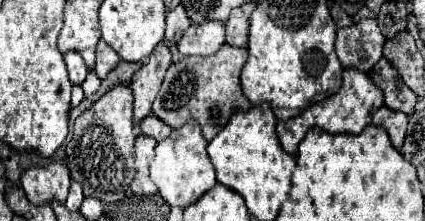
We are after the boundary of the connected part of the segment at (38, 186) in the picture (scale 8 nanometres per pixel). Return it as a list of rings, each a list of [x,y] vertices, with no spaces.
[[[51,161],[45,167],[31,165],[21,175],[21,187],[25,189],[29,201],[35,205],[49,203],[51,199],[65,201],[69,183],[69,169],[63,161]]]

